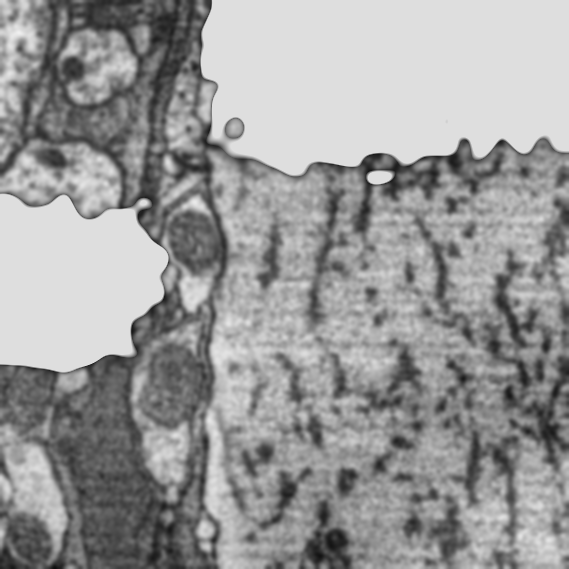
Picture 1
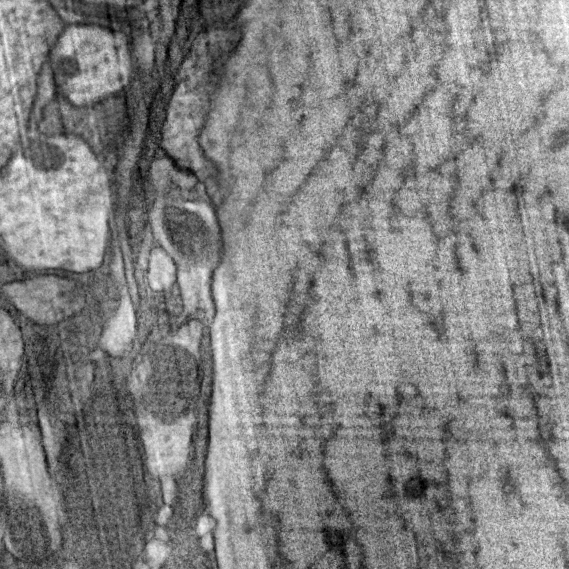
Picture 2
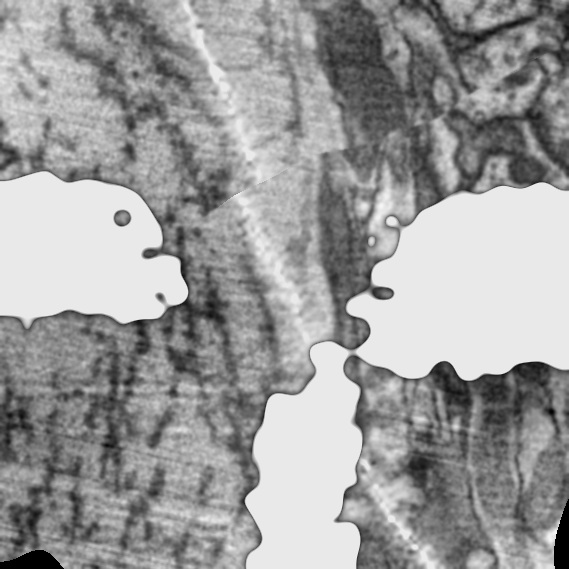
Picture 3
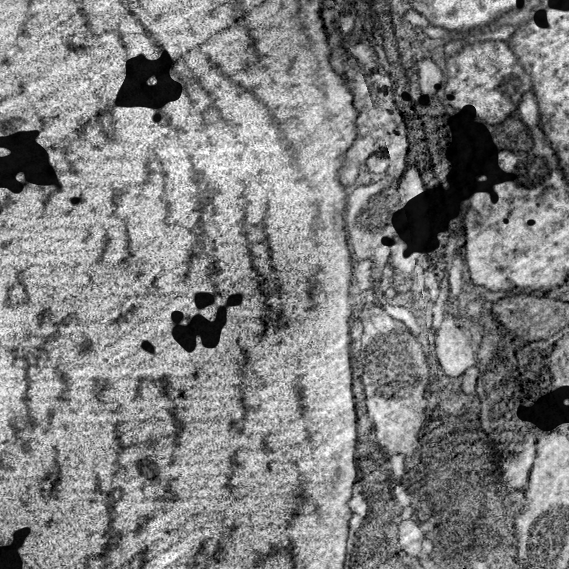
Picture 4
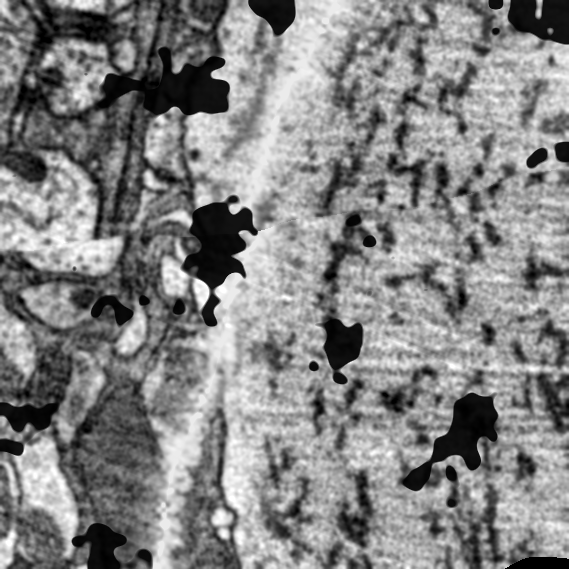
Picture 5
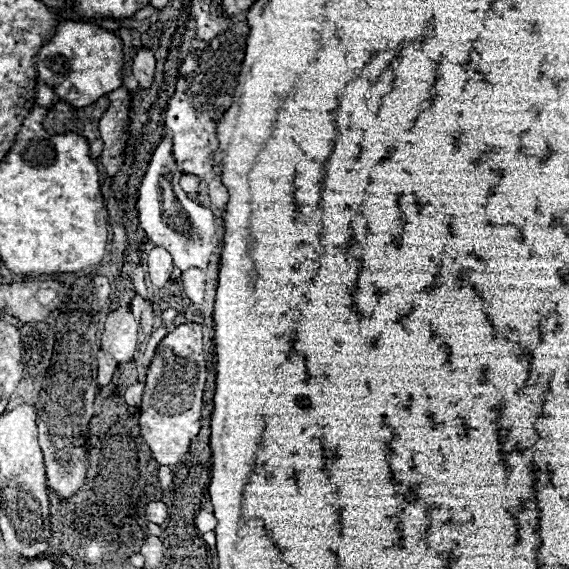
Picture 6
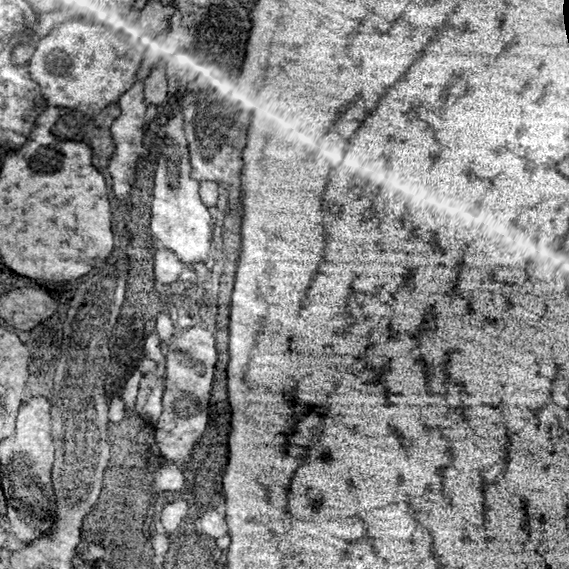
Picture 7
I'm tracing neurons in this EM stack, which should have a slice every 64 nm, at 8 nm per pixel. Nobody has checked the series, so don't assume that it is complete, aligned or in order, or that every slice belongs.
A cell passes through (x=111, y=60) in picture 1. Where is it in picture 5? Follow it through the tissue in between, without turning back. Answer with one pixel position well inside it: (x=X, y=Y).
(x=75, y=74)

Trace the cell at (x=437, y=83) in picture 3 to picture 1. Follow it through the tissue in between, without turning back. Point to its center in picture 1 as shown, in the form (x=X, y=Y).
(x=142, y=34)

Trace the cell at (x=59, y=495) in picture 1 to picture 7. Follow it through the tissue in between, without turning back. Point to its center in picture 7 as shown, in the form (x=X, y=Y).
(x=26, y=457)

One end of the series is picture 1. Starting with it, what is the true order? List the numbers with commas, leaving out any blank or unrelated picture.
1, 5, 2, 4, 6, 7, 3

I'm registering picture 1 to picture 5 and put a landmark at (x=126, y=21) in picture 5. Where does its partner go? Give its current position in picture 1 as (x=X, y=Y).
(x=144, y=11)

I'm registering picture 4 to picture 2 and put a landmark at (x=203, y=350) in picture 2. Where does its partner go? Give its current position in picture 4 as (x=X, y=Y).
(x=361, y=332)

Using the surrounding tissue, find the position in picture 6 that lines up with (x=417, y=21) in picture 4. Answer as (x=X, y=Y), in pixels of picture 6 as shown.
(x=155, y=3)

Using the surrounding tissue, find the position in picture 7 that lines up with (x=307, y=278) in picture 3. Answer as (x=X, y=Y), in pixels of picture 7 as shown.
(x=261, y=267)

